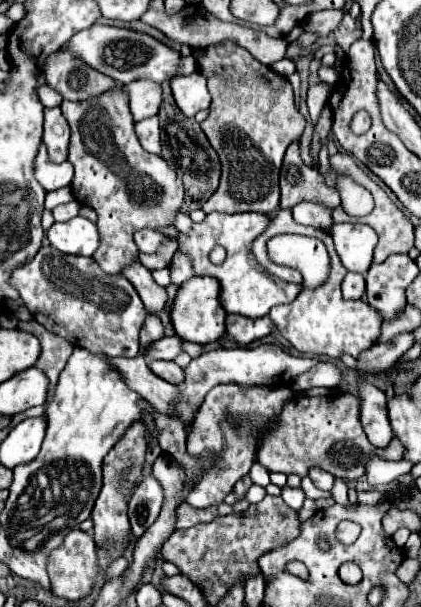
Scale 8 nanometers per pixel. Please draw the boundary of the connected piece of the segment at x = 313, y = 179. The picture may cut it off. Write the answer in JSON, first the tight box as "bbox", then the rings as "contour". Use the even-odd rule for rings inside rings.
{"bbox":[281,140,339,208],"contour":[[[299,140],[291,142],[281,166],[281,208],[293,208],[303,200],[321,200],[331,208],[339,206],[339,192],[325,186],[315,168],[307,168],[299,156]]]}

